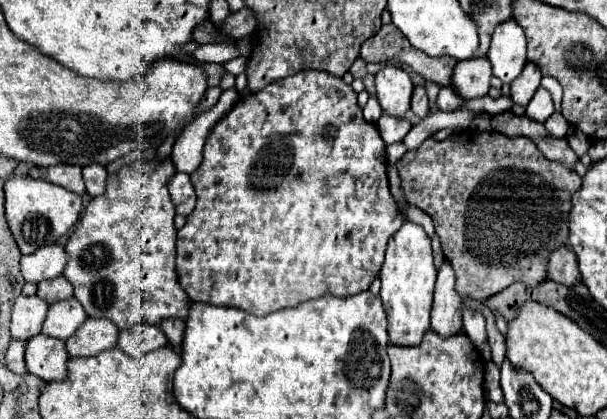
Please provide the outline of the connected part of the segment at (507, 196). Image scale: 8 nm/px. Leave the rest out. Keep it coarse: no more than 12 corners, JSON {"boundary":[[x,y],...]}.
{"boundary":[[463,129],[395,167],[445,259],[431,327],[461,297],[547,279],[575,171],[527,137]]}

